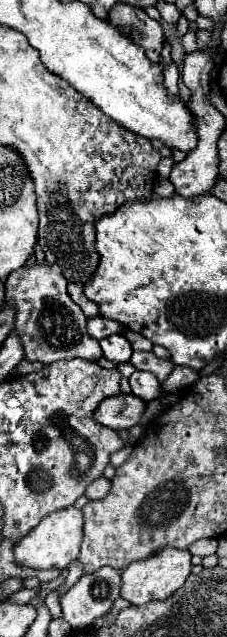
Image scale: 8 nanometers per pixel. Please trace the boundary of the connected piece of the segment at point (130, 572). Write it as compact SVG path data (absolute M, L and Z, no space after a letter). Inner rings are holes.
M161 548L149 558L131 562L127 568L123 568L121 596L129 600L131 604L147 604L151 600L165 600L185 584L189 574L191 574L191 554L187 550Z

